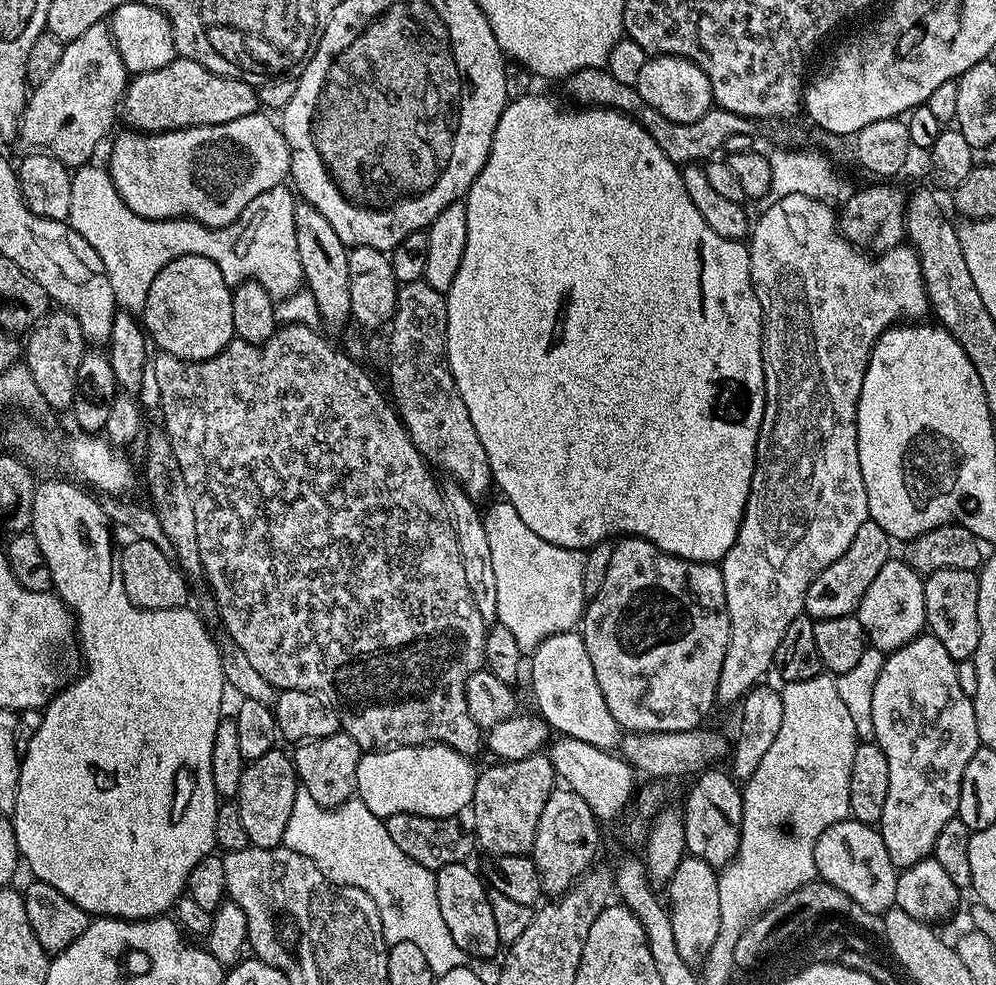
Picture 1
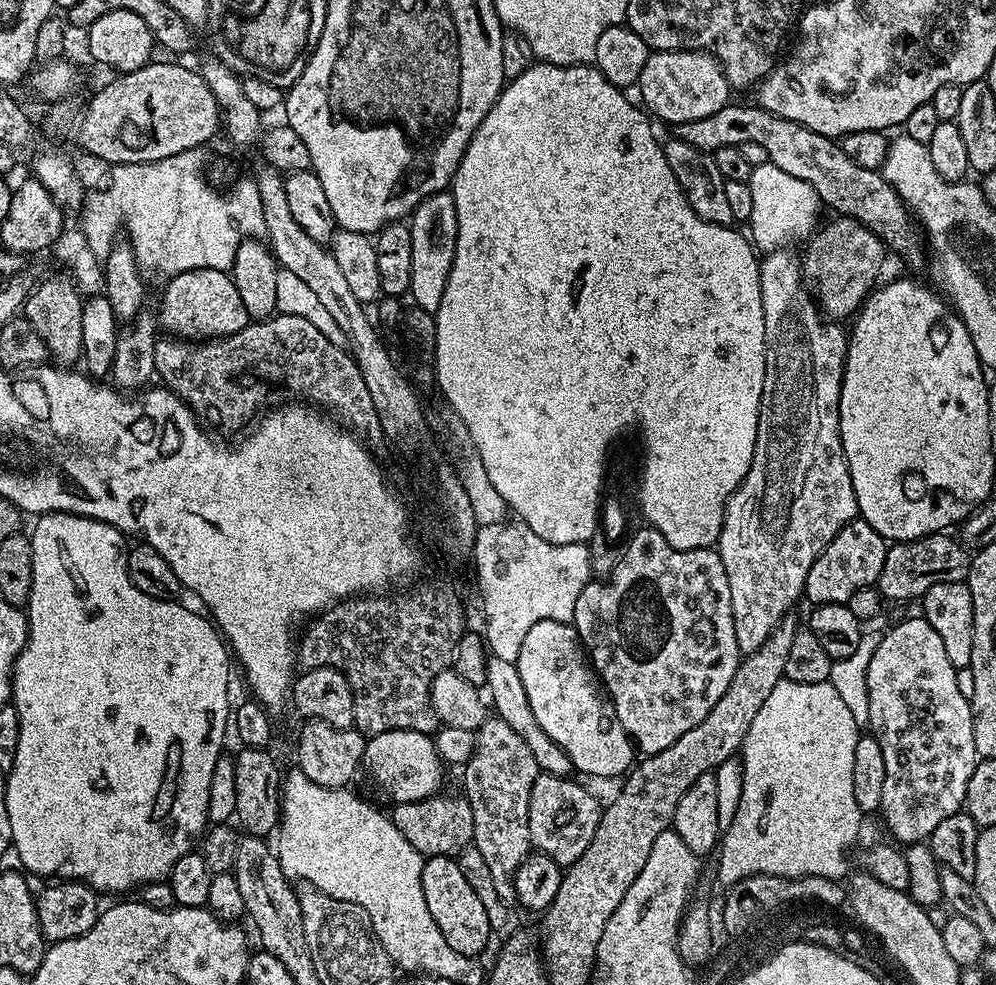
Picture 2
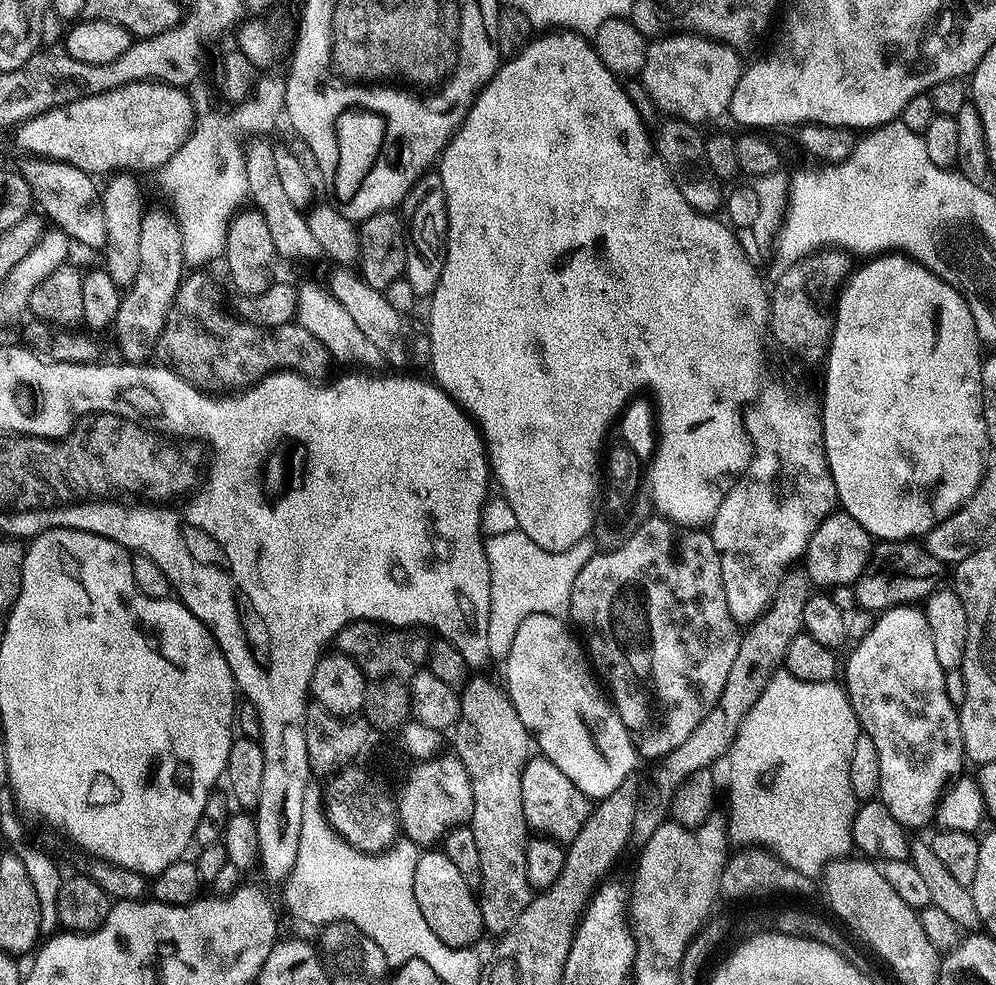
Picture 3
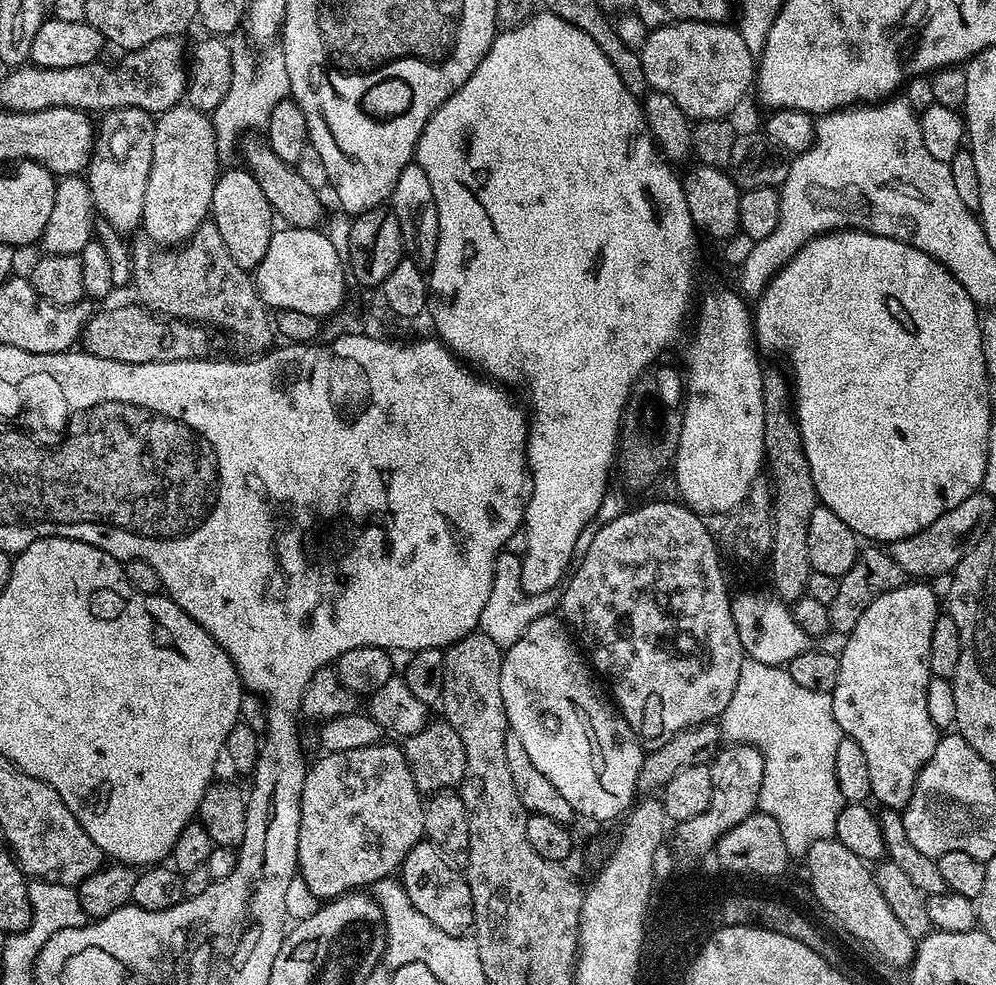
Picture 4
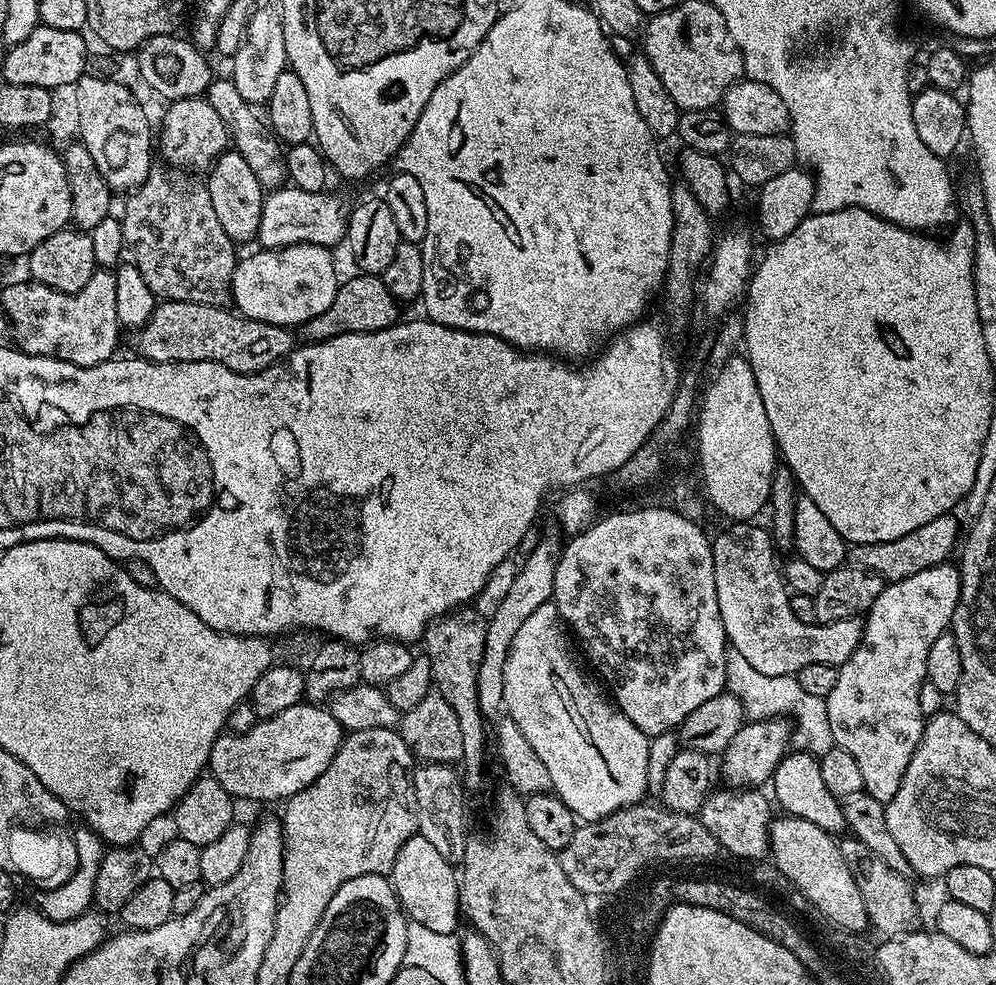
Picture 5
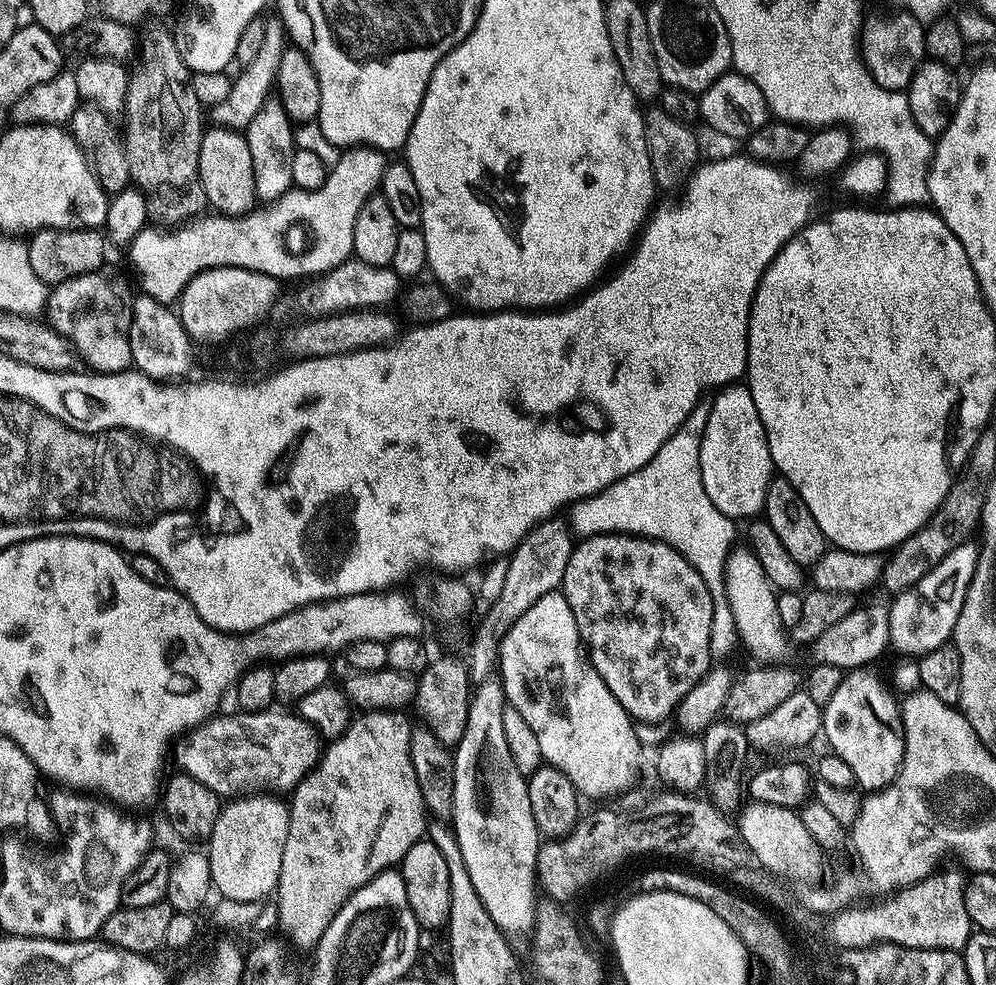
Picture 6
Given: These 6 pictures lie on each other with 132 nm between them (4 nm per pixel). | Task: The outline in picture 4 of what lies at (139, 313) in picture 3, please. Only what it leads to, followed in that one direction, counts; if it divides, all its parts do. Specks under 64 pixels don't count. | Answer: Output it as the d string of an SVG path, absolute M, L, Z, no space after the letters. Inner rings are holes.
M181 102L156 116L154 158L150 162L150 182L146 182L142 221L143 235L153 244L182 246L209 219L214 186L222 166L218 159L209 113Z

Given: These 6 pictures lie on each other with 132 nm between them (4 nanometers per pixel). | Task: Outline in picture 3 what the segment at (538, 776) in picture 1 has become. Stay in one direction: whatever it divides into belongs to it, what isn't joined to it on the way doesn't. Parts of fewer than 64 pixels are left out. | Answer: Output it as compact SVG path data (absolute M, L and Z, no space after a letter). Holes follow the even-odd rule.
M476 674L465 680L459 689L460 713L450 735L456 747L453 748L454 754L462 766L466 766L466 774L470 774L470 786L474 790L474 814L470 827L474 834L474 846L478 846L478 899L484 930L488 934L503 934L514 926L514 922L518 922L518 914L530 906L534 895L532 883L526 876L526 846L530 829L522 814L522 770L533 751L534 741L526 726L522 726L522 718L518 718L518 710L514 710L514 702L507 691L499 683L496 685L490 677L480 675L484 674Z

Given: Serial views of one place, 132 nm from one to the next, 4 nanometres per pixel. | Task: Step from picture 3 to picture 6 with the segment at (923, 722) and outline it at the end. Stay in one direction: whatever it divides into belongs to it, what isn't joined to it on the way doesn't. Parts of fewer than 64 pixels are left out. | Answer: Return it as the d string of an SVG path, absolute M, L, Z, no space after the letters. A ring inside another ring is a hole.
M969 542L950 550L934 570L912 588L905 592L895 593L889 612L889 640L894 649L897 648L904 658L919 658L930 650L949 643L952 631L958 622L958 614L962 614L962 602L966 602L966 590L974 578L974 566L978 562L978 548ZM852 670L843 677L833 697L822 708L822 736L828 739L827 747L832 753L850 765L856 779L855 787L871 794L887 788L902 766L904 724L900 721L900 704L893 689L885 681L884 685L874 673L868 671L872 670Z

